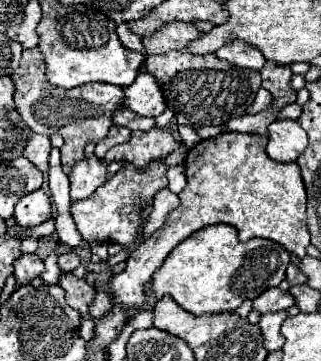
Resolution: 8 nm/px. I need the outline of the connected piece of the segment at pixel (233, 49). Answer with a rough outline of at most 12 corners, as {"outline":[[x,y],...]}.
{"outline":[[235,40],[215,52],[241,68],[261,70],[261,50]]}

